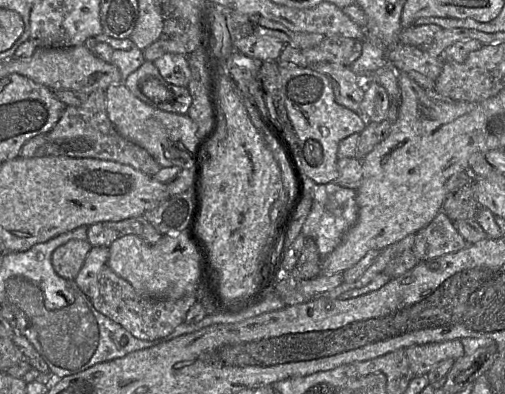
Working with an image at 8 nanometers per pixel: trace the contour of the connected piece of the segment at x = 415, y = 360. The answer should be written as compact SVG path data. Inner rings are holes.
M459 339L413 345L405 349L409 369L413 376L426 376L438 363L446 359L457 360L465 355Z

